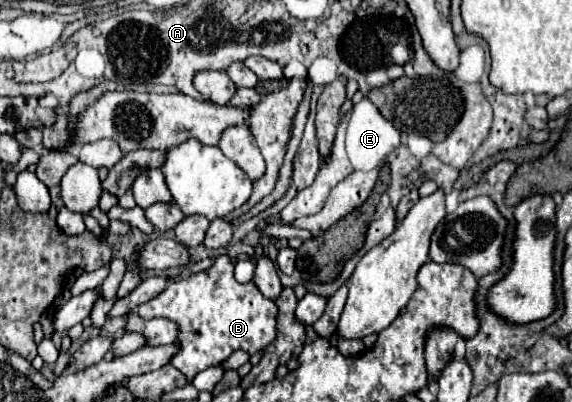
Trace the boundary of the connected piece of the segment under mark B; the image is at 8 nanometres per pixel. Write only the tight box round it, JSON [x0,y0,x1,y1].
[137,254,275,384]

